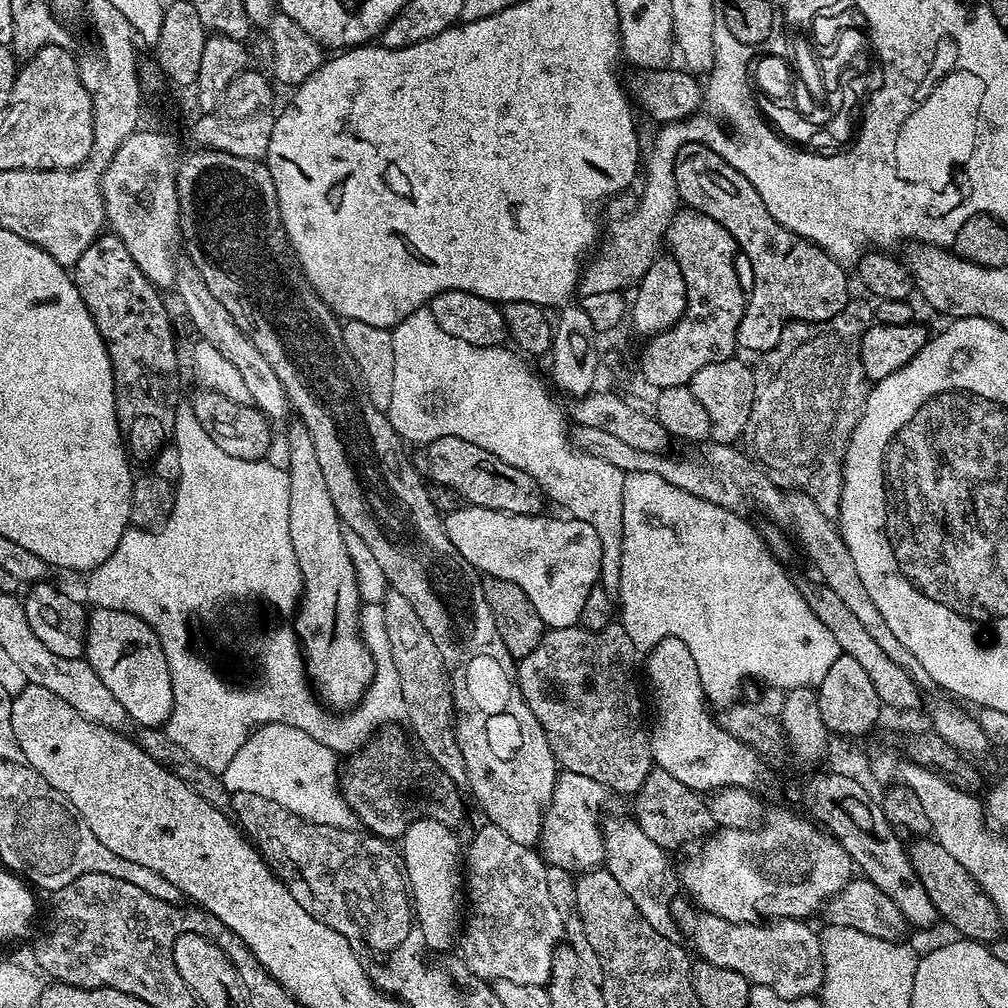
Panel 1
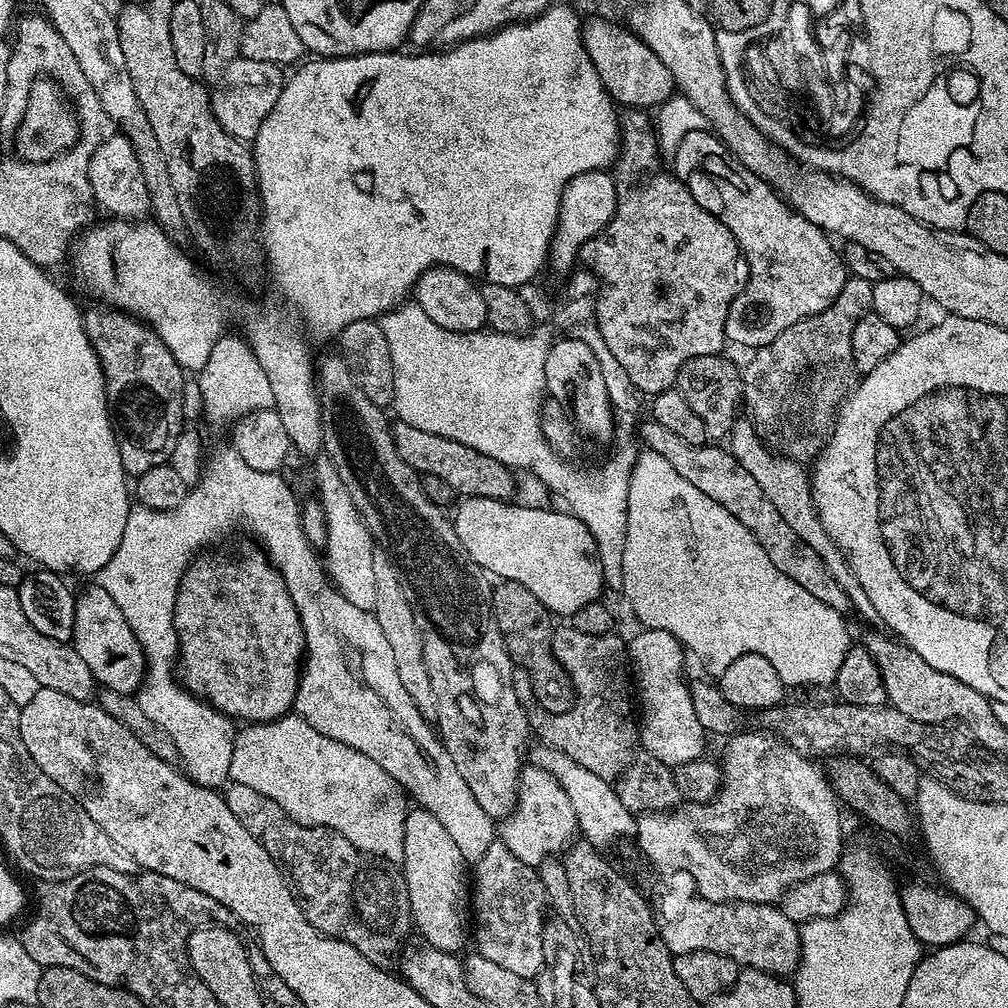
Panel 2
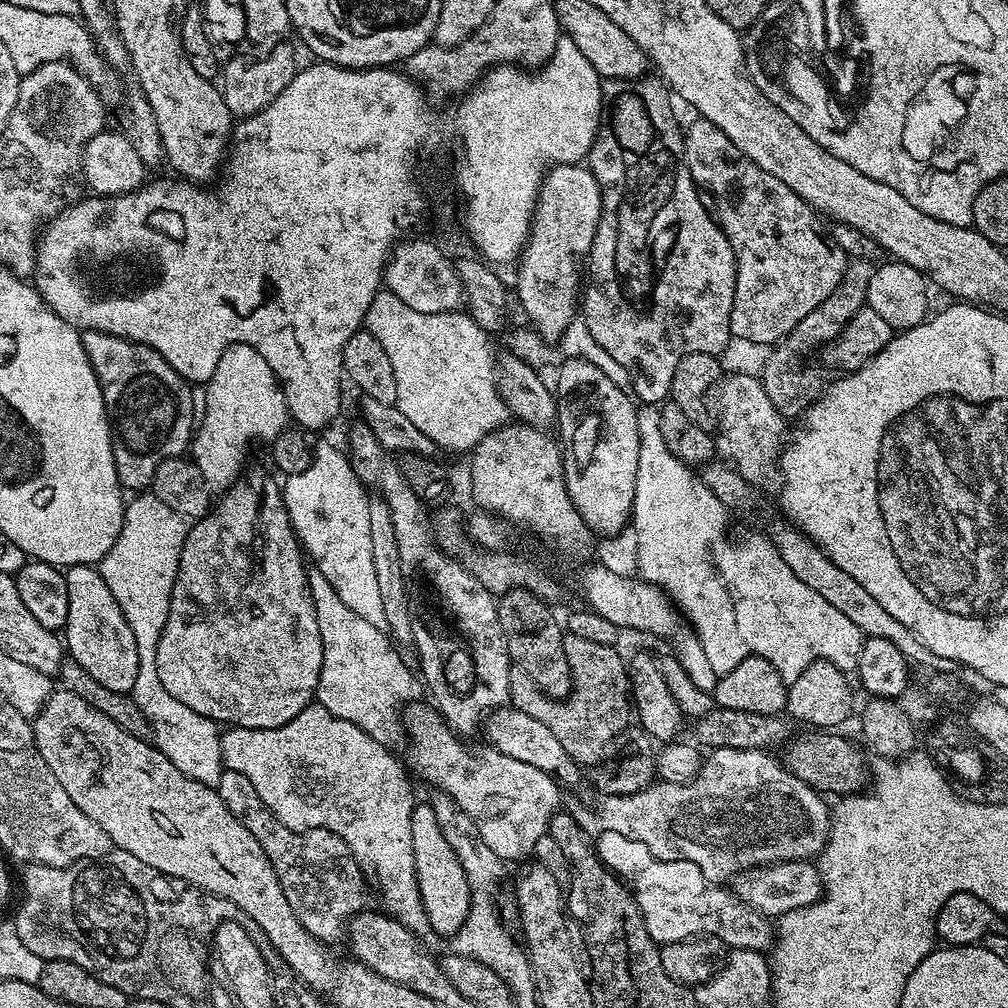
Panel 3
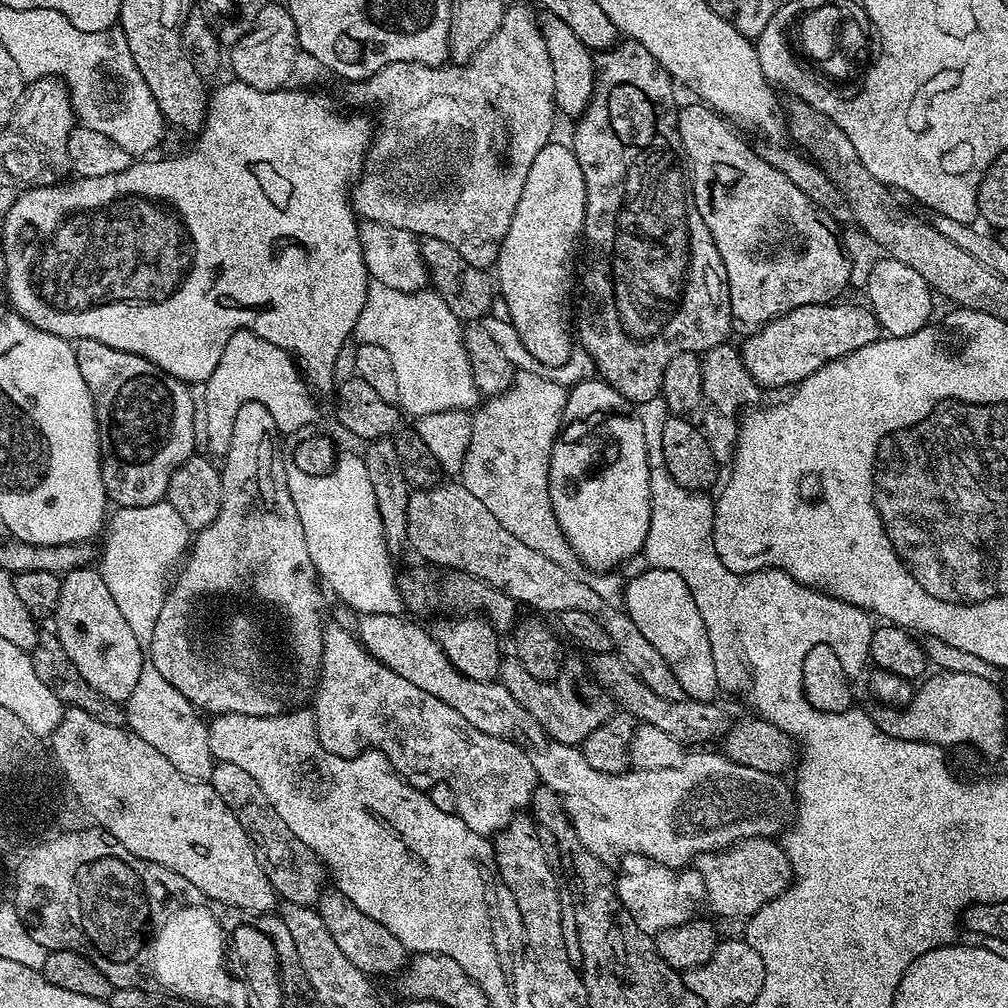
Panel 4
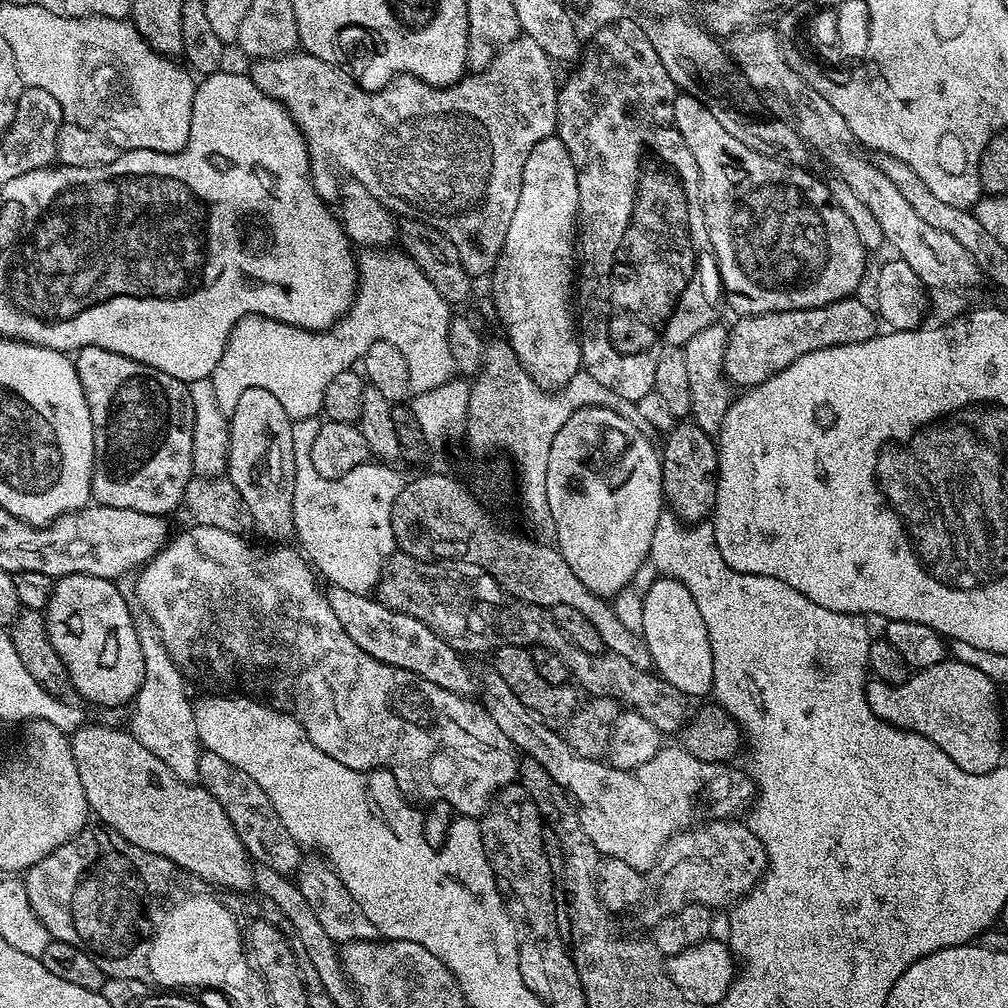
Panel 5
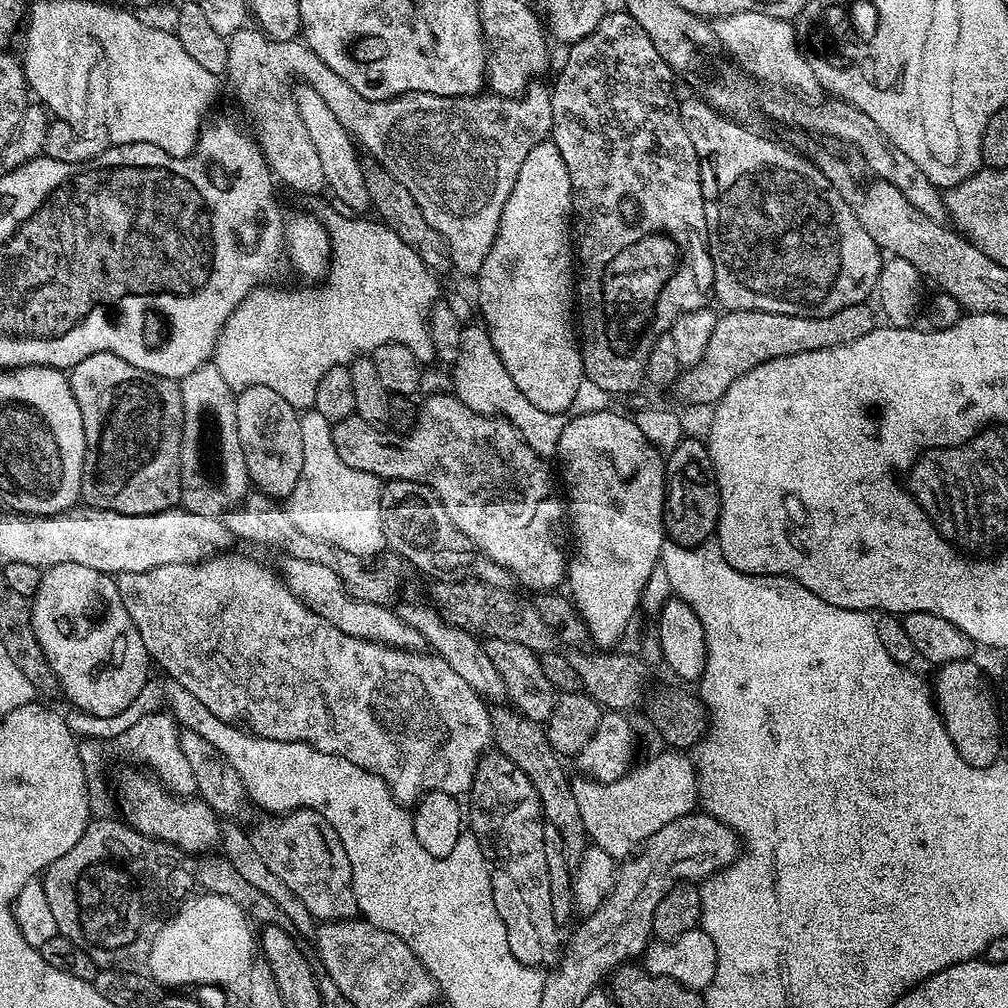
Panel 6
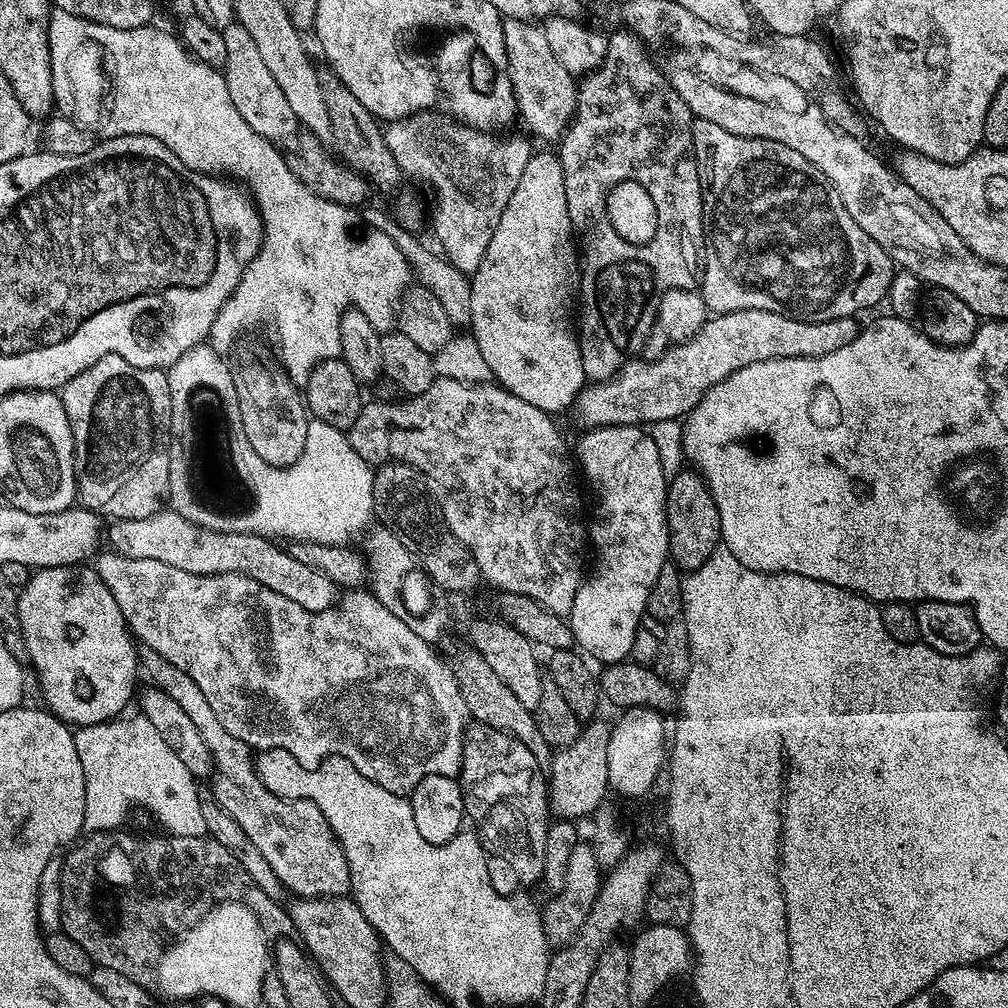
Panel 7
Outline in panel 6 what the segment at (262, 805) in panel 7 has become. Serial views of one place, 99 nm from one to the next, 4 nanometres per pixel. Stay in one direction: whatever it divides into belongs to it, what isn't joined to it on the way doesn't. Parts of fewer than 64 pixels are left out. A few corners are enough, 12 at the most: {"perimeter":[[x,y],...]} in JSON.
{"perimeter":[[312,808],[250,837],[317,921],[353,919],[350,858]]}

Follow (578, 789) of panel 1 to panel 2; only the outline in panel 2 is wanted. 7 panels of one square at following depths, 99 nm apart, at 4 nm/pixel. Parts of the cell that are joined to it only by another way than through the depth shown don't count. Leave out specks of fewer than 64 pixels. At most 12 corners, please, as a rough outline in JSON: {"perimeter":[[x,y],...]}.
{"perimeter":[[546,770],[520,773],[498,836],[533,866],[578,836],[574,806]]}

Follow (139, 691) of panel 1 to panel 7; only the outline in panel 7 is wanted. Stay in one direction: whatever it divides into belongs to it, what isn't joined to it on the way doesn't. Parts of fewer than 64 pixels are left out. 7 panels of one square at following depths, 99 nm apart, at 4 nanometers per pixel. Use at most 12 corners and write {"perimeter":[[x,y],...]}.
{"perimeter":[[92,566],[33,571],[18,618],[43,707],[133,703],[138,644]]}

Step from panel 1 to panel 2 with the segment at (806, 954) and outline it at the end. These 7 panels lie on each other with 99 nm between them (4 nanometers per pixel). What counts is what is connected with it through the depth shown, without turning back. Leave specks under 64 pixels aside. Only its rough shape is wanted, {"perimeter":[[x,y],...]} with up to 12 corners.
{"perimeter":[[674,872],[654,899],[673,957],[699,948],[788,978],[800,930],[783,907],[719,904]]}

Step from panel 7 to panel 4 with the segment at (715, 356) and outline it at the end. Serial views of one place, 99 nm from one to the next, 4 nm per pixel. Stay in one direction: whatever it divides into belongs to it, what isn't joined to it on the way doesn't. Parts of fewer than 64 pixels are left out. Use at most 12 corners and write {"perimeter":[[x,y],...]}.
{"perimeter":[[863,303],[795,308],[743,337],[764,390],[881,339]]}

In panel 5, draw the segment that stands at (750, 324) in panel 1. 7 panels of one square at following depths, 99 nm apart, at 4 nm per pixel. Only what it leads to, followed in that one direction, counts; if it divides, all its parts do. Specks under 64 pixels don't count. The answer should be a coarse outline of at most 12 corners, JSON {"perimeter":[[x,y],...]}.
{"perimeter":[[674,122],[700,171],[723,299],[821,308],[866,250],[827,183],[727,133]]}

